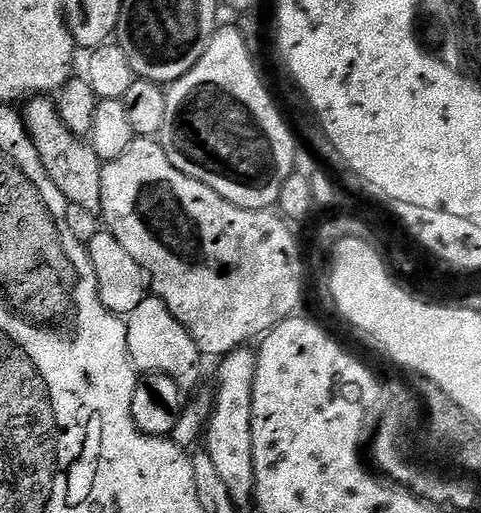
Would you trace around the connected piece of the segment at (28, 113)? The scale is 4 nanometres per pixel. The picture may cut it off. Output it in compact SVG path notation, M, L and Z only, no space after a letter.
M47 95L31 97L23 105L22 119L28 129L28 137L38 150L42 166L46 166L46 174L50 174L50 182L58 186L58 190L69 204L82 206L90 210L90 214L99 217L102 206L102 162L98 154L94 154L91 143L75 136L65 126L56 109L55 99Z

